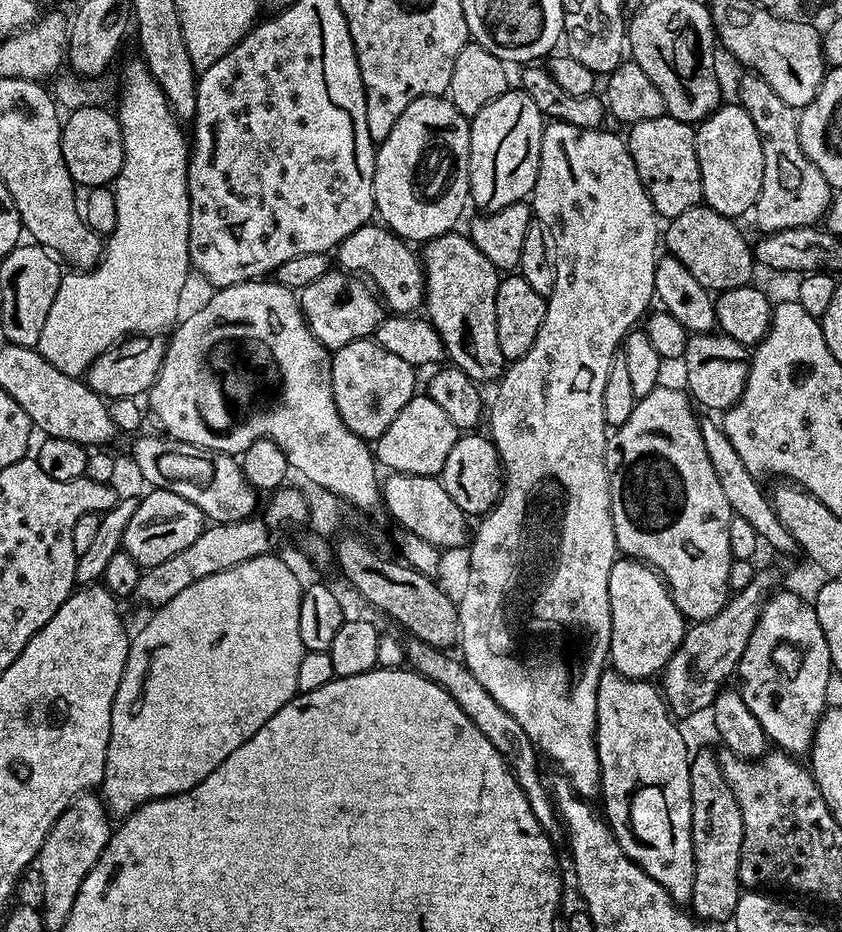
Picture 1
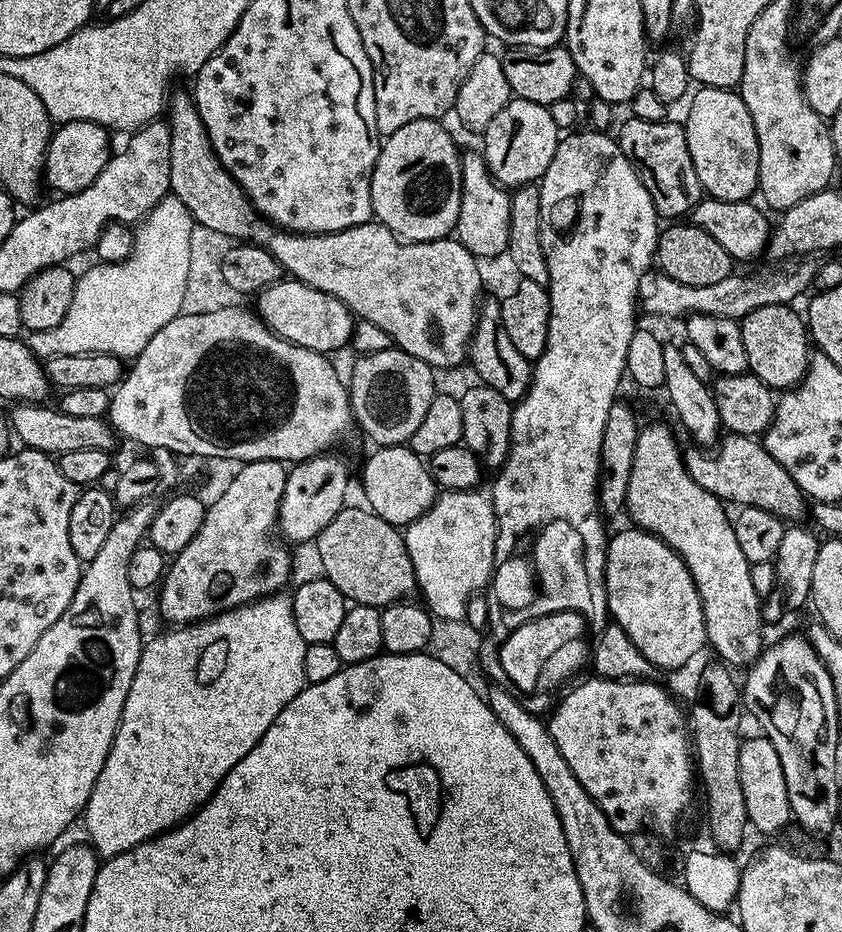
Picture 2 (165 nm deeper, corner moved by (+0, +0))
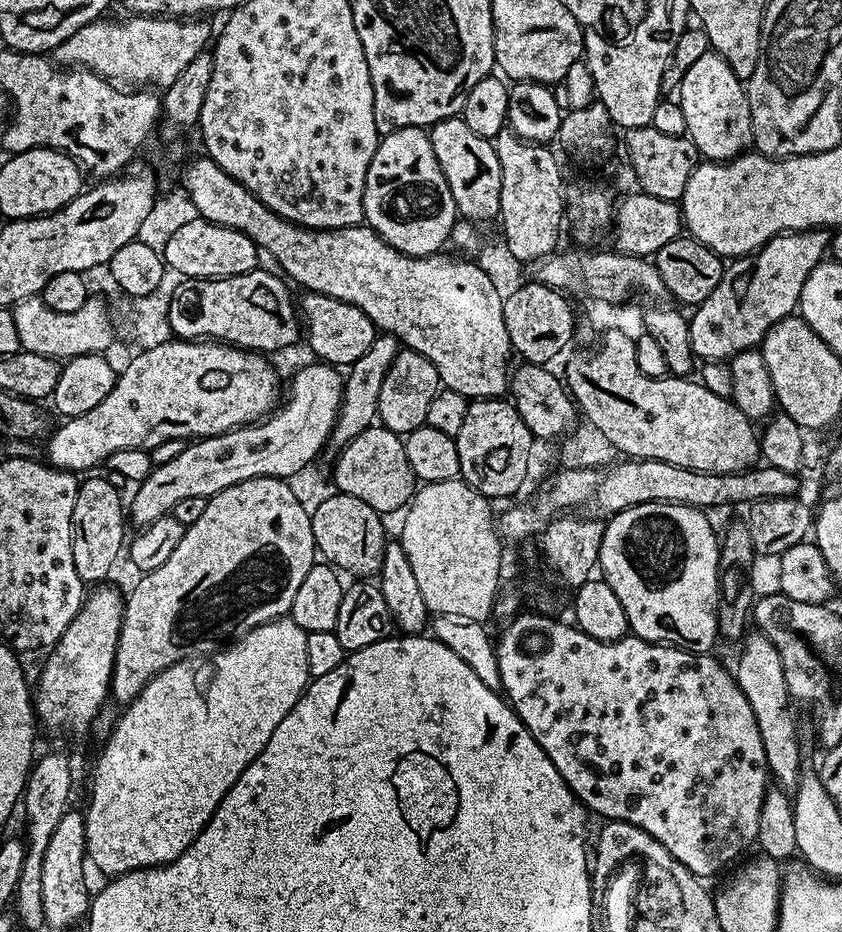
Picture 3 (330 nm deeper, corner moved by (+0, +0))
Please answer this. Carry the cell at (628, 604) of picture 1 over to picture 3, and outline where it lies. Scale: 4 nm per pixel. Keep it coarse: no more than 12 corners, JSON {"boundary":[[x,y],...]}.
{"boundary":[[646,502],[604,525],[599,571],[631,635],[704,654],[720,541]]}

